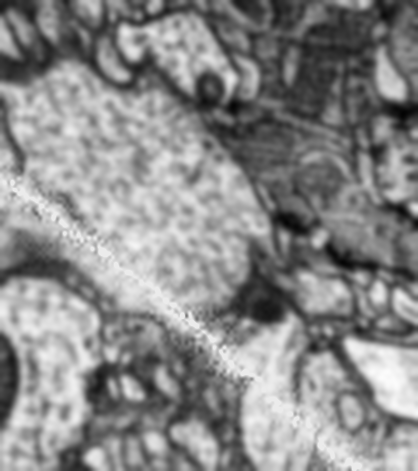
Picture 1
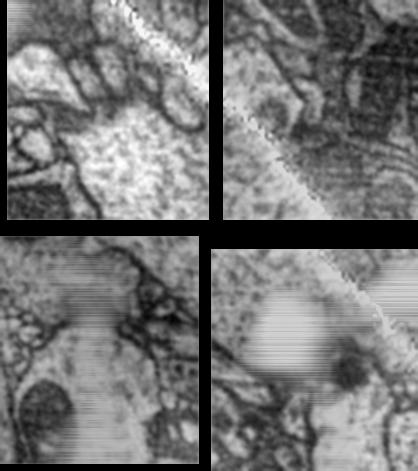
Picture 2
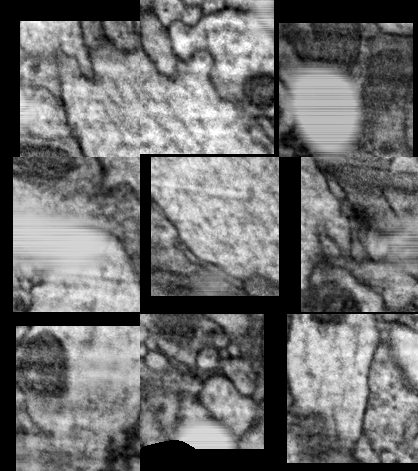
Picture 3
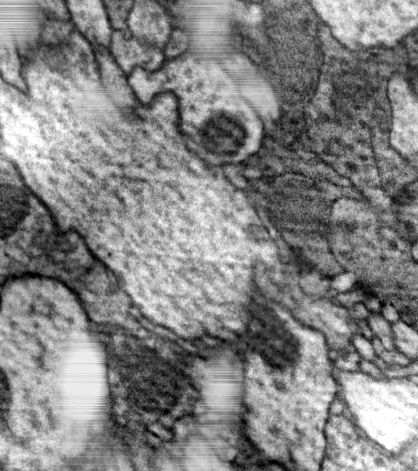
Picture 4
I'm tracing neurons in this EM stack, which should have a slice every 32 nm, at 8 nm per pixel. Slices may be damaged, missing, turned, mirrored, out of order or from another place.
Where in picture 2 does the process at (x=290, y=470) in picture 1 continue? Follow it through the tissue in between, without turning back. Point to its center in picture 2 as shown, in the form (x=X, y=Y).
(x=347, y=415)

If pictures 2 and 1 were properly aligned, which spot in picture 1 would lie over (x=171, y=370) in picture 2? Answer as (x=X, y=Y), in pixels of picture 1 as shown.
(x=115, y=325)

